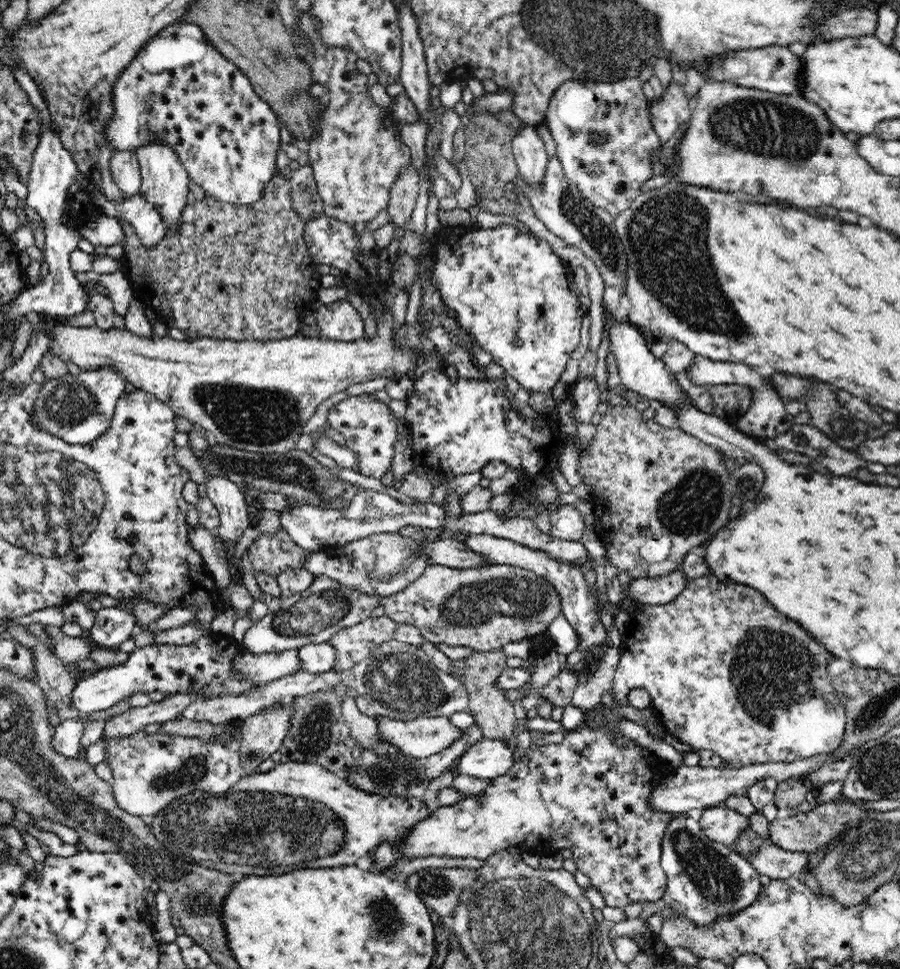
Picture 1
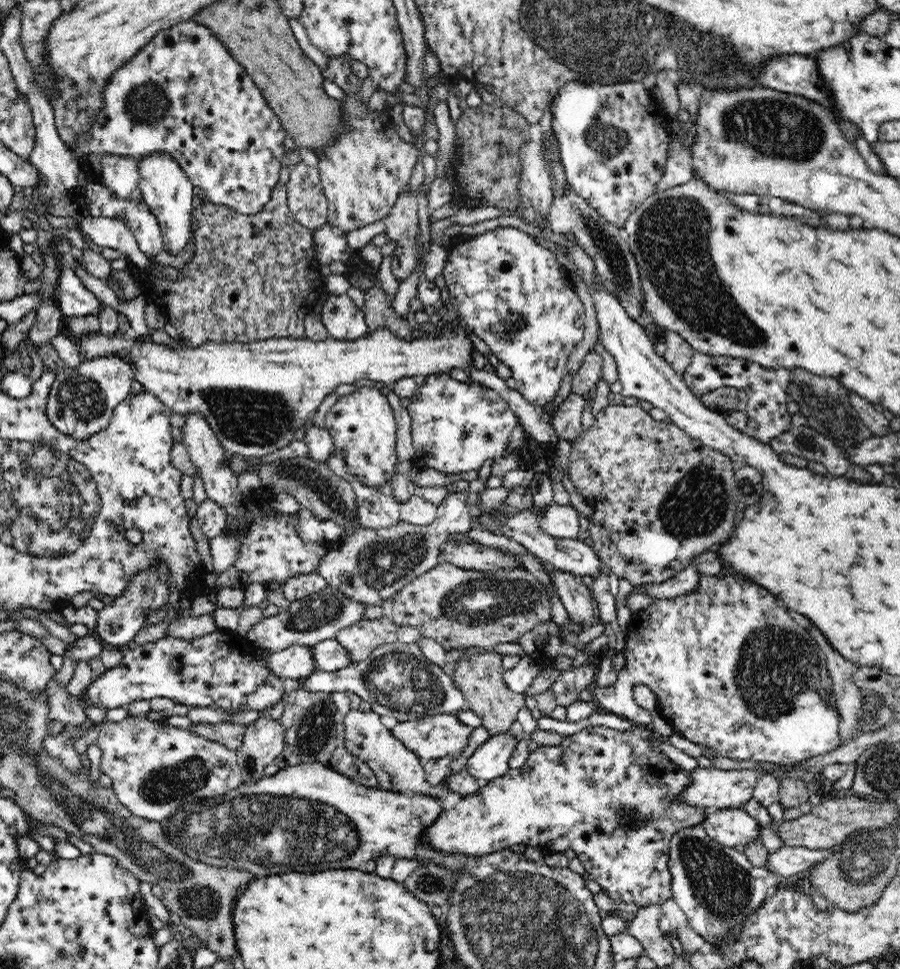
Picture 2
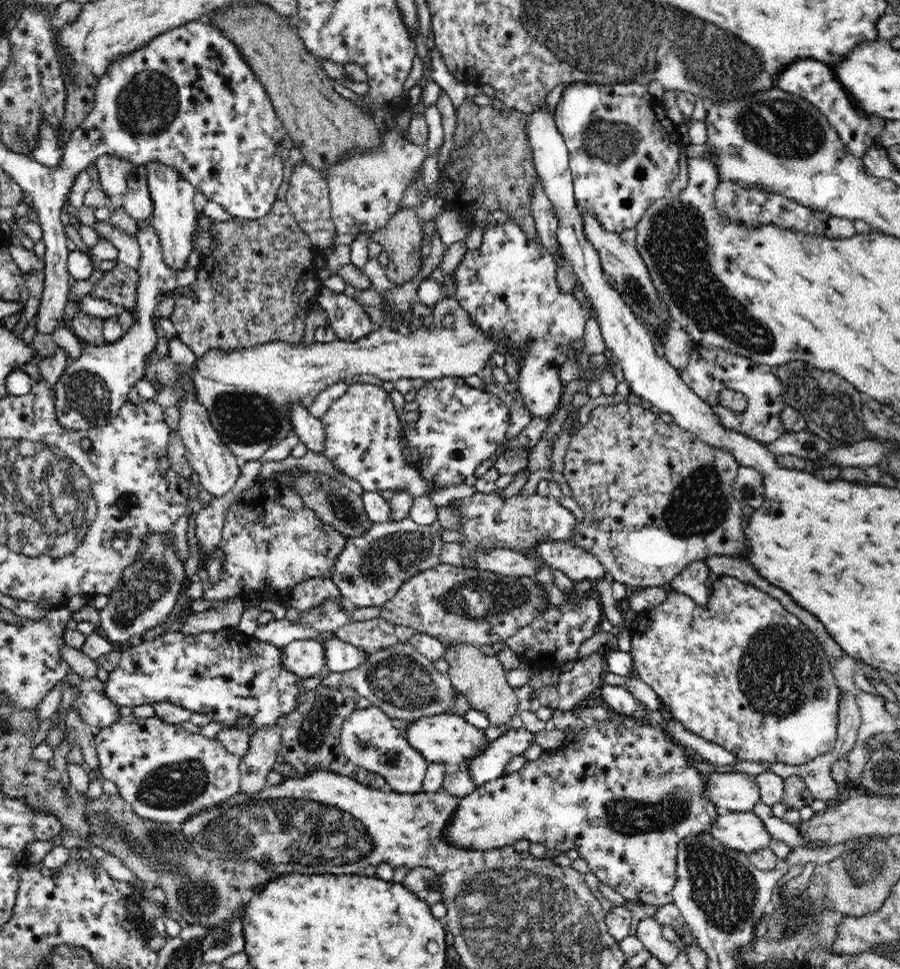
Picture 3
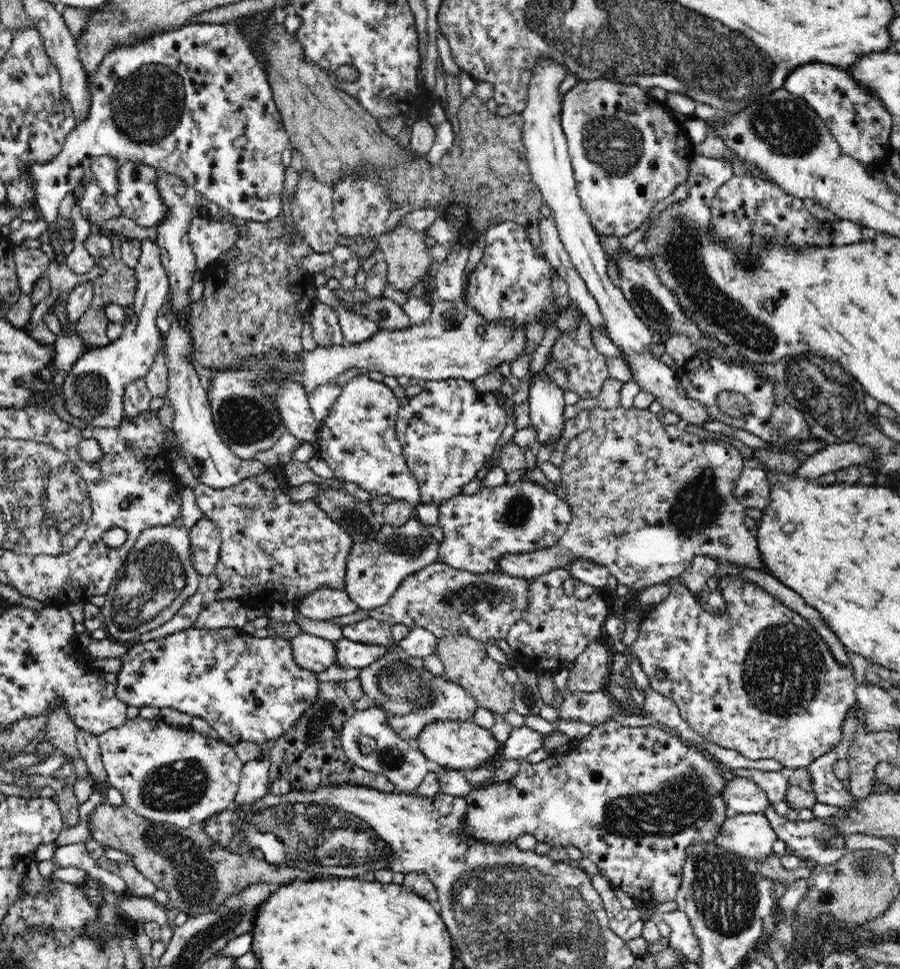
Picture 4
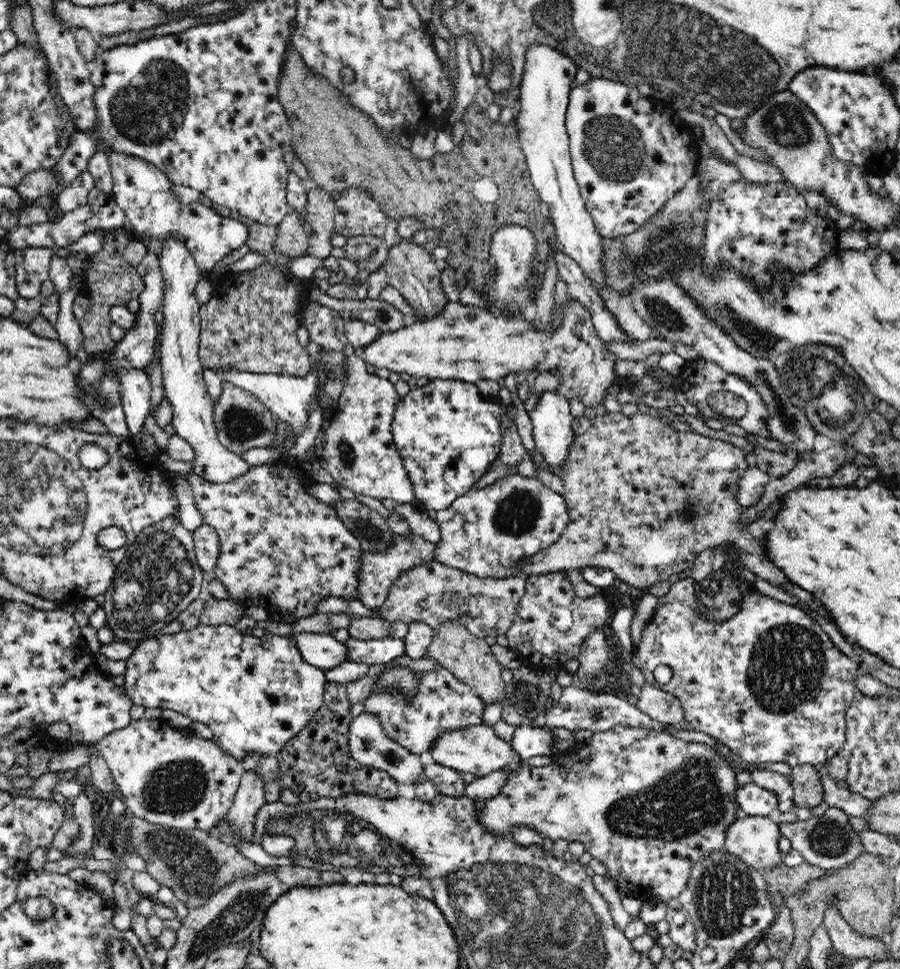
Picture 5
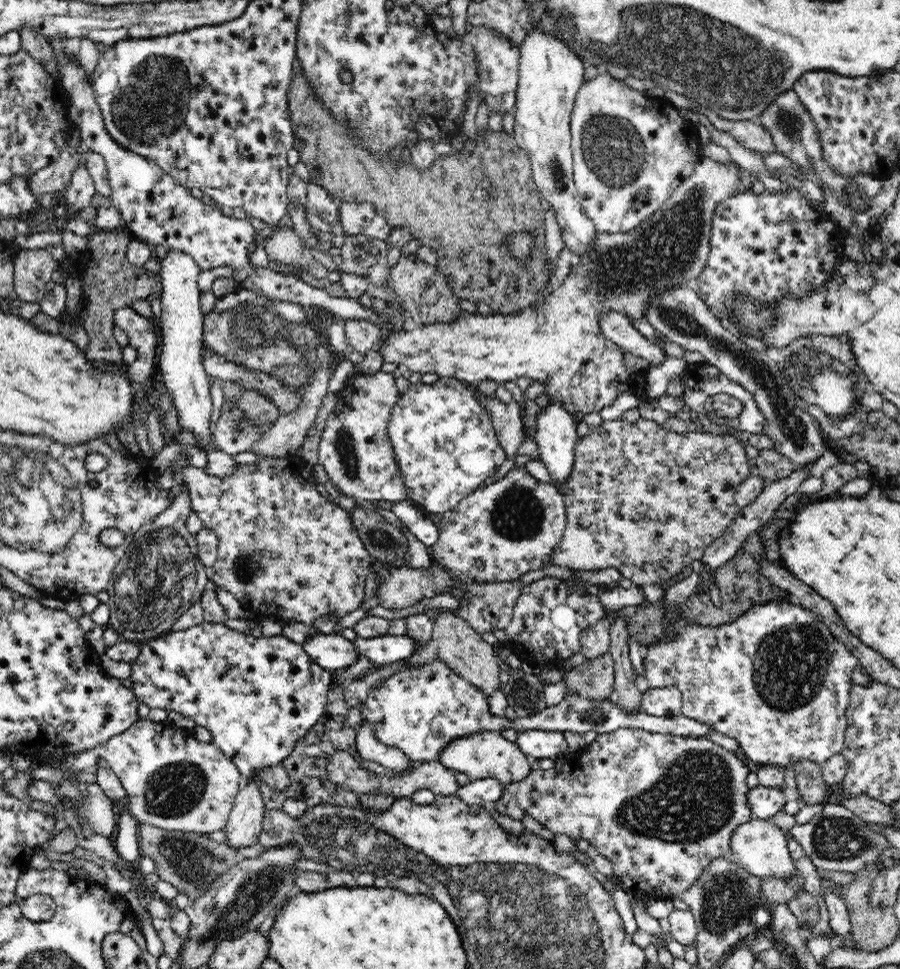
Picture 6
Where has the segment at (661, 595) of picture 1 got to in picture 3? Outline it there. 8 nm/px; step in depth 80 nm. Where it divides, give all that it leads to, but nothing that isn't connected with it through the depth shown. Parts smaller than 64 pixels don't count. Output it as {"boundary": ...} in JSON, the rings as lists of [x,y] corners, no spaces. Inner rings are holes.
{"boundary":[[[696,560],[691,562],[680,575],[677,575],[668,583],[670,592],[686,594],[698,605],[707,605],[708,592],[706,581],[710,573],[712,572],[710,572],[704,561]]]}

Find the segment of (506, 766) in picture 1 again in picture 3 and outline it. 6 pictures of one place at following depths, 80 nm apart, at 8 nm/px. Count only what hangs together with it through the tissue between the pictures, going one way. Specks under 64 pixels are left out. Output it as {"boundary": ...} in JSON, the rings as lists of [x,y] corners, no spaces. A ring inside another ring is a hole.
{"boundary":[[[525,727],[510,728],[504,735],[488,744],[488,748],[468,764],[469,775],[477,786],[500,778],[505,774],[508,761],[513,756],[522,755],[532,741],[535,742],[535,735]]]}

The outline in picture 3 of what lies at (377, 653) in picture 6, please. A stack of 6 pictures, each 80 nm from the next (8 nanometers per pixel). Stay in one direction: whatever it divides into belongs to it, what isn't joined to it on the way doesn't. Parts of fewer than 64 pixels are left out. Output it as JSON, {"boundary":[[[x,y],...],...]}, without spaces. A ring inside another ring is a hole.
{"boundary":[[[337,637],[323,640],[322,647],[326,651],[324,669],[330,673],[352,670],[370,658],[366,651],[344,643],[344,641],[339,640]]]}

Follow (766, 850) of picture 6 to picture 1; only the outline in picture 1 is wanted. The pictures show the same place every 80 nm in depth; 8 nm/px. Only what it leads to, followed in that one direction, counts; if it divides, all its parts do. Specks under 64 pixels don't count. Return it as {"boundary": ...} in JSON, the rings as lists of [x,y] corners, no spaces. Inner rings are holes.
{"boundary":[[[723,805],[703,809],[699,813],[699,825],[703,833],[710,840],[726,846],[734,844],[742,830],[750,826],[748,816]]]}

